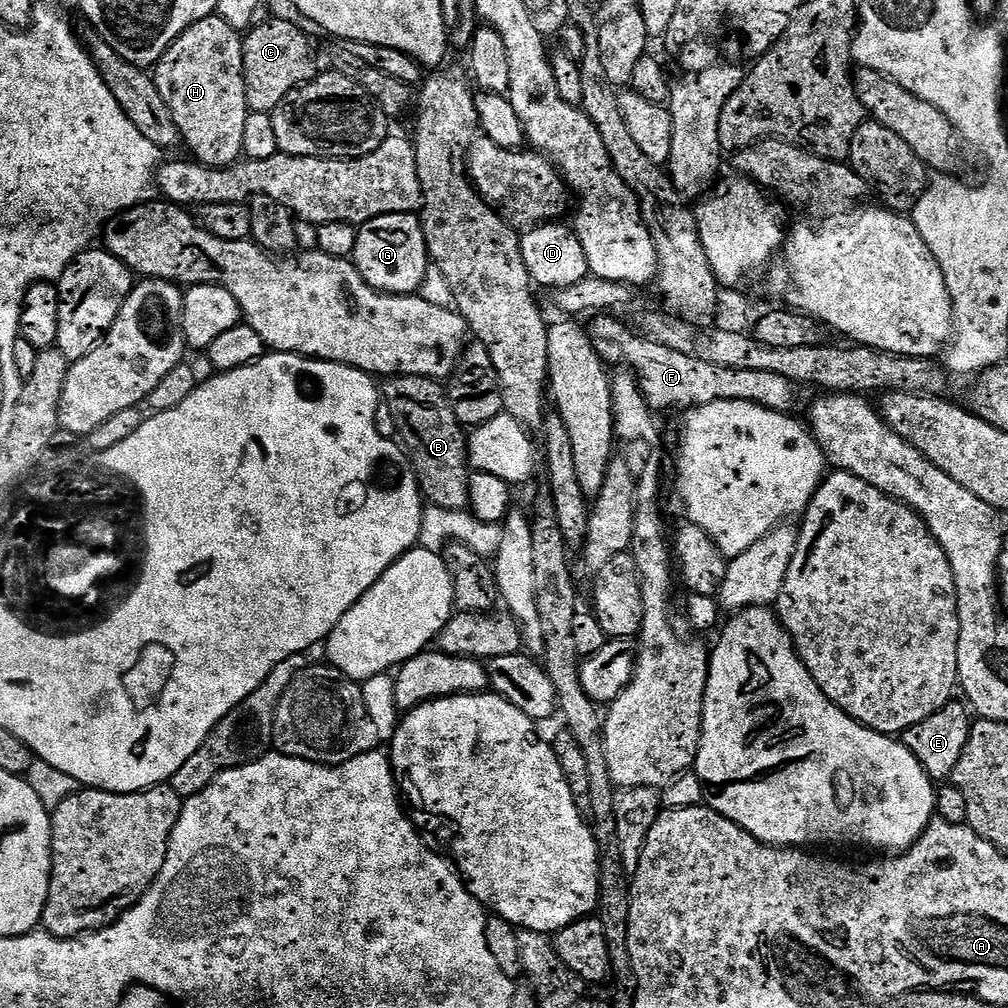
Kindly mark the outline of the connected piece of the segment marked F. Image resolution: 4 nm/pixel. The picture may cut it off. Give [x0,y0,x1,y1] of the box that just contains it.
[590,314,798,414]

